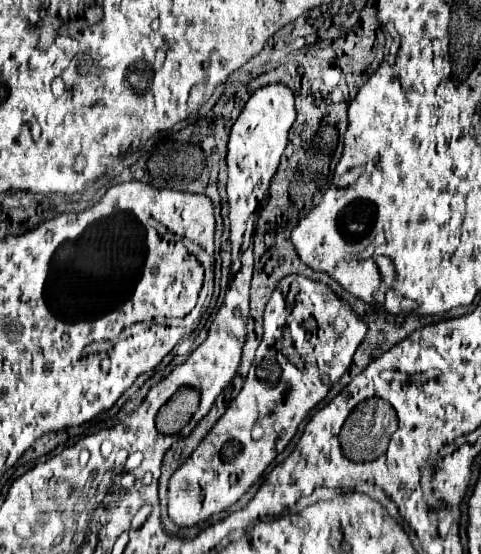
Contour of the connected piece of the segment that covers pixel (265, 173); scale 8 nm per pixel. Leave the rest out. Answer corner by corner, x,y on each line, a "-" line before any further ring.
269,84
247,100
243,112
231,128
229,136
229,154
233,156
233,174
229,174
227,194
231,206
231,234
229,240
235,252
243,252
243,236
247,230
247,220
255,214
263,202
269,198
271,180
279,168
279,160
289,144
289,130
295,122
295,104
293,92
285,84

